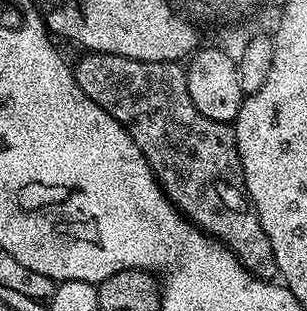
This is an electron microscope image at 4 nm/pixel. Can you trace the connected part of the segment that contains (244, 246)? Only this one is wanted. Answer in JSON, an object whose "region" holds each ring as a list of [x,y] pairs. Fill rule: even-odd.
{"region":[[[118,55],[82,56],[75,63],[79,89],[129,130],[177,210],[205,234],[225,244],[252,275],[276,280],[275,253],[245,191],[235,133],[230,124],[211,121],[195,109],[195,101],[187,93],[185,67],[181,63],[135,61]]]}

